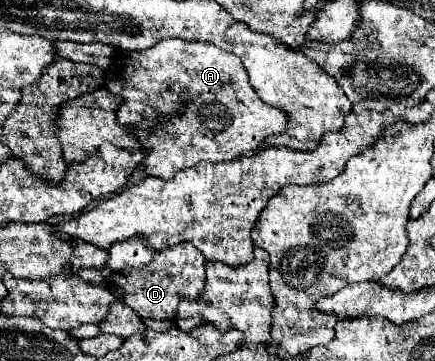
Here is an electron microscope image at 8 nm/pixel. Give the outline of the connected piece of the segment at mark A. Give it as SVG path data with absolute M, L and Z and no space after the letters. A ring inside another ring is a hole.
M164 39L164 41L160 41L160 43L156 43L154 47L150 47L150 49L144 49L144 51L134 51L134 53L128 53L128 55L124 55L122 57L122 61L120 63L116 63L108 73L106 73L106 89L110 91L110 93L116 93L116 95L120 95L124 101L122 101L122 105L120 105L120 109L118 109L118 123L120 125L136 125L136 123L140 123L142 119L158 119L160 123L156 125L156 127L152 127L150 129L150 133L138 133L140 135L140 141L144 143L144 145L148 145L150 147L150 151L146 153L146 157L144 157L144 167L146 167L146 173L148 175L152 175L152 177L162 177L162 179L172 179L178 171L182 171L182 169L186 169L186 167L192 167L192 165L196 165L196 163L200 163L200 161L210 161L210 163L220 163L220 161L232 161L234 157L240 157L242 153L246 153L246 151L254 151L254 149L258 149L260 147L260 143L268 137L268 135L278 135L278 133L284 133L286 131L286 123L288 123L288 115L282 111L282 109L276 109L276 107L270 107L270 105L266 105L266 103L262 103L260 99L258 99L258 95L256 95L256 91L252 89L252 85L248 83L248 75L246 75L246 71L242 69L242 67L236 67L236 55L232 55L232 53L228 53L228 51L224 51L224 49L218 49L216 45L212 45L212 43L206 43L206 41L184 41L184 39ZM170 113L178 113L178 117L176 119L164 119L164 117L168 117Z

